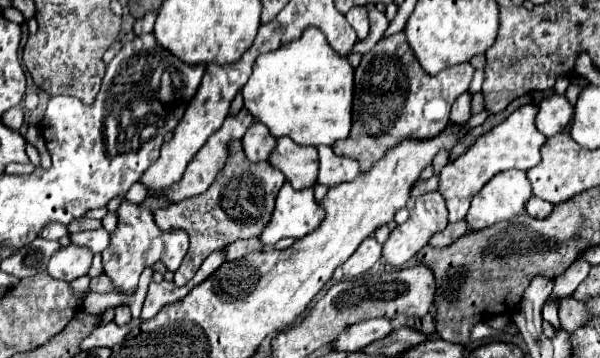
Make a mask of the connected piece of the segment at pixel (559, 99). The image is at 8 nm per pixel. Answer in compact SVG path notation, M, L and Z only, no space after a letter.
M551 95L539 103L537 129L541 129L541 133L551 137L567 129L573 115L575 115L575 105L571 105L565 95Z

